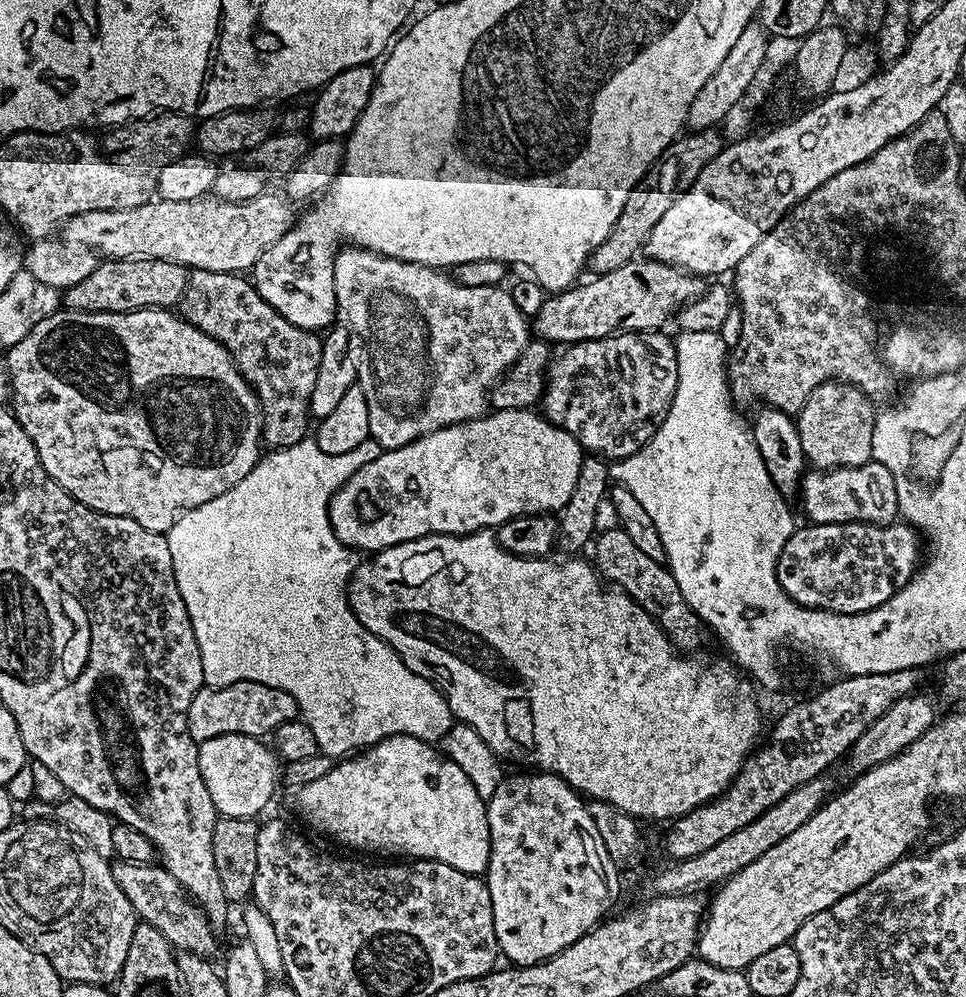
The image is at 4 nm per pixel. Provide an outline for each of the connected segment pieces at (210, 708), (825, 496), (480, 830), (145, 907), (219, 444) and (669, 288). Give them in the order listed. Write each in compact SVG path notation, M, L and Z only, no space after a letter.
M234 682L221 688L200 689L199 694L190 702L188 711L188 729L190 738L197 742L218 738L222 734L246 734L264 738L275 733L286 722L297 719L296 699L286 690L266 686L262 682Z
M869 460L853 468L825 468L805 471L800 482L798 500L804 503L804 512L813 524L866 523L885 525L900 516L898 490L894 486L894 474L884 464Z
M409 736L386 738L359 754L341 759L333 765L330 774L318 778L318 782L306 782L295 789L296 808L310 827L348 848L385 852L388 858L446 862L446 866L454 866L454 870L462 870L471 876L487 873L490 858L487 803L478 796L465 771L432 748L435 747L429 741Z
M122 860L112 864L112 873L114 882L122 886L122 894L130 898L130 906L137 917L162 933L172 943L173 949L205 958L215 957L216 932L212 929L213 921L163 866L155 863L131 864Z
M143 308L133 312L74 312L57 310L50 318L42 318L22 342L7 349L8 382L10 385L10 407L16 420L26 430L30 442L38 450L38 458L58 486L66 490L75 500L98 510L102 514L130 518L146 530L168 533L190 510L226 494L260 460L262 437L260 435L260 403L256 392L242 378L231 354L217 340L198 330L189 320L167 308Z
M647 258L631 260L618 270L610 270L610 274L593 275L591 279L589 284L577 282L572 287L545 299L542 310L538 310L534 318L534 332L539 339L548 341L552 346L567 346L614 336L617 332L654 332L663 329L663 324L667 320L671 321L683 304L694 302L694 298L701 296L706 287L703 276Z

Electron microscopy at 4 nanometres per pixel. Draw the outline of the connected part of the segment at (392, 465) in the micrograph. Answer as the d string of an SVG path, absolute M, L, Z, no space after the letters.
M497 408L479 416L477 420L467 420L454 426L446 426L442 430L431 432L428 436L418 438L412 444L401 448L390 448L381 451L378 458L366 462L353 476L332 496L328 504L328 517L332 523L334 534L347 548L359 550L364 554L375 554L402 542L417 540L423 536L469 536L472 532L494 530L502 522L519 516L529 516L535 512L559 513L560 509L570 502L570 494L574 494L574 486L578 486L578 470L585 458L585 451L566 430L562 430L544 417L539 411L526 408Z

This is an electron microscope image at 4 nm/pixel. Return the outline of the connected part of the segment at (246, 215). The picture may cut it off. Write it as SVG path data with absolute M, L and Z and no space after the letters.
M265 190L258 198L254 198L250 202L242 202L241 204L238 202L226 202L225 200L215 198L191 200L190 202L166 202L165 200L156 198L142 206L134 206L130 210L96 210L94 212L87 212L86 214L78 214L74 218L70 218L67 222L66 231L68 232L66 232L66 239L68 239L71 244L86 246L101 257L114 260L165 260L166 262L182 264L189 270L201 268L202 270L210 270L211 272L244 274L256 265L258 258L262 258L262 254L266 254L266 250L270 246L274 246L274 242L278 242L278 238L282 238L292 229L293 224L295 224L298 219L298 211L296 212L297 205L289 200L287 195L281 194L279 191L277 192L278 193L272 192L272 190Z

